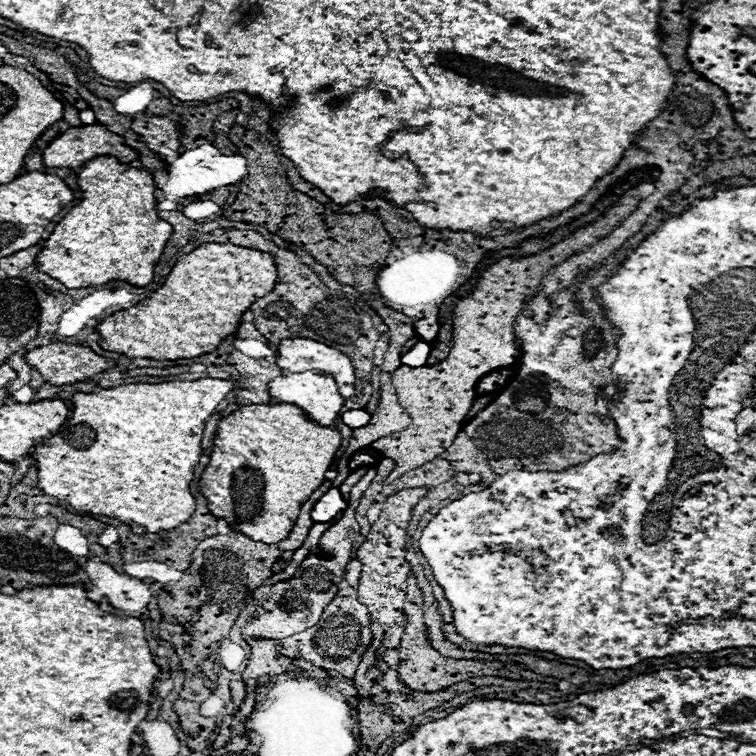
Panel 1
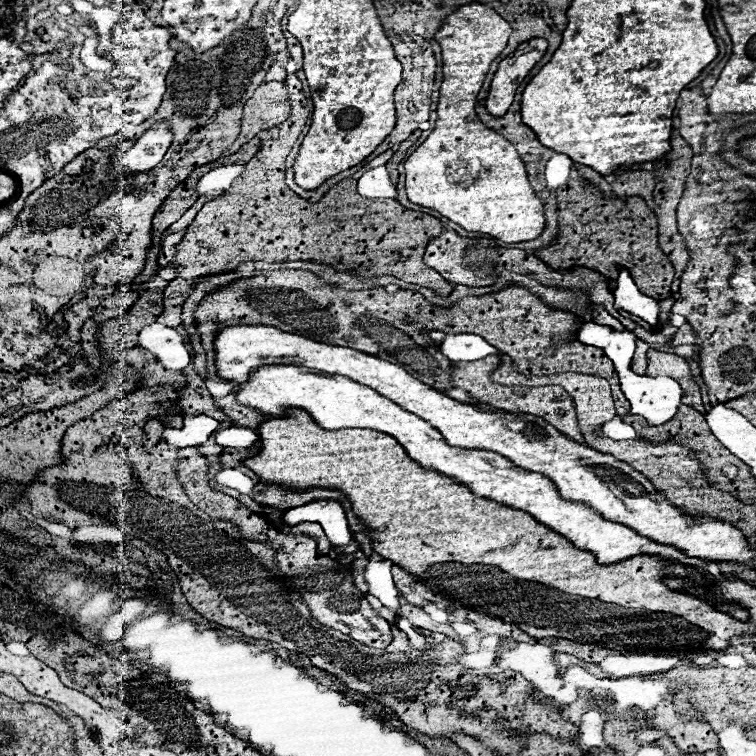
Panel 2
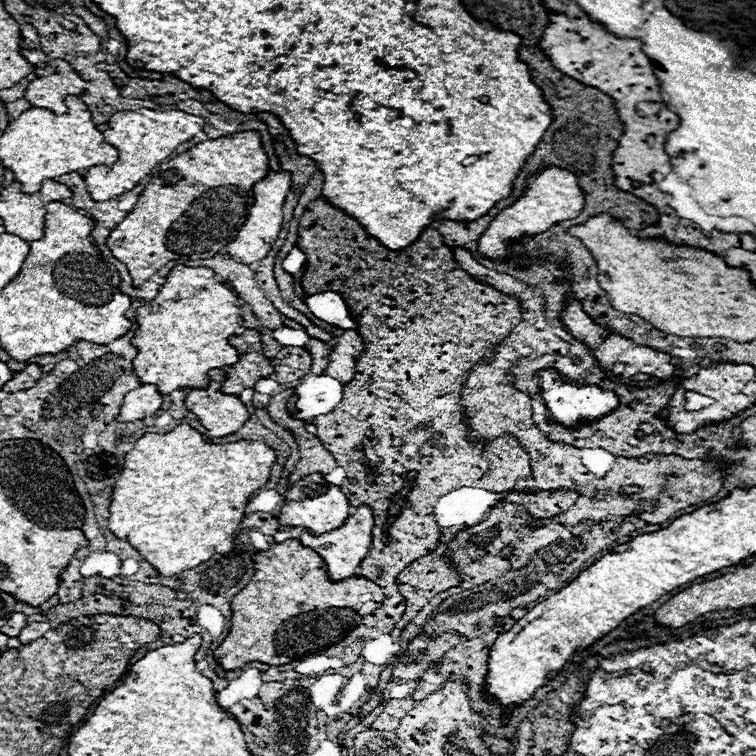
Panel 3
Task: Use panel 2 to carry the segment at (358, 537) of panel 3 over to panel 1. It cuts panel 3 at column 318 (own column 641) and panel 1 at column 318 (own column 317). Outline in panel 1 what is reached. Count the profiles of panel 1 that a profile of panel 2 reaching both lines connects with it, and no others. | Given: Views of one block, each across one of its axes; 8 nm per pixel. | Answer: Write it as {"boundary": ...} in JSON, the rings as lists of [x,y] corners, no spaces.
{"boundary":[[[300,372],[300,374],[286,374],[286,376],[278,376],[268,384],[270,396],[278,402],[286,402],[286,404],[296,404],[300,406],[312,420],[316,420],[320,426],[332,426],[332,422],[336,420],[344,398],[338,392],[336,380],[330,374],[318,374],[318,372]]]}

